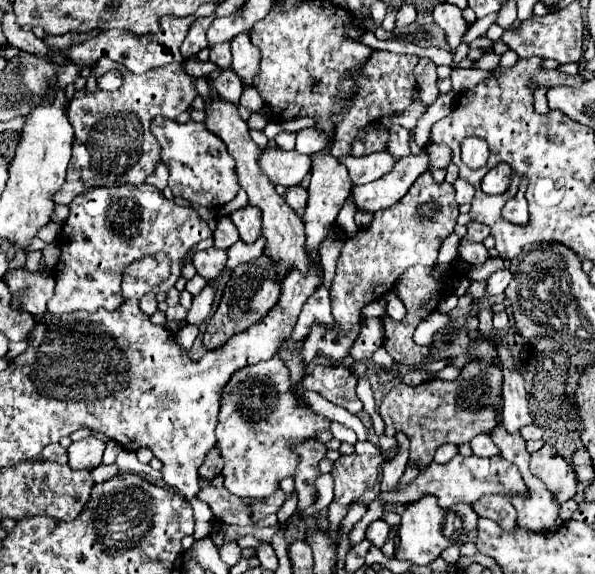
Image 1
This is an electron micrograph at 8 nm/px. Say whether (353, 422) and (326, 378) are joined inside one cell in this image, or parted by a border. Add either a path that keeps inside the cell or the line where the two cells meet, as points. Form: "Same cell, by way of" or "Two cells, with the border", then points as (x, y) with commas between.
Two cells, with the border (303, 378), (303, 386), (308, 391), (319, 393), (329, 402), (347, 409), (351, 414), (357, 415)

